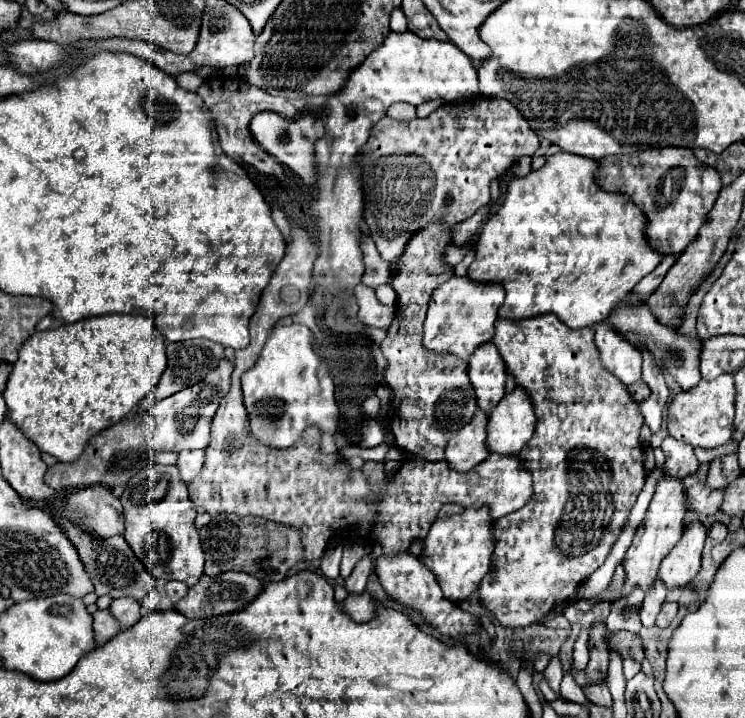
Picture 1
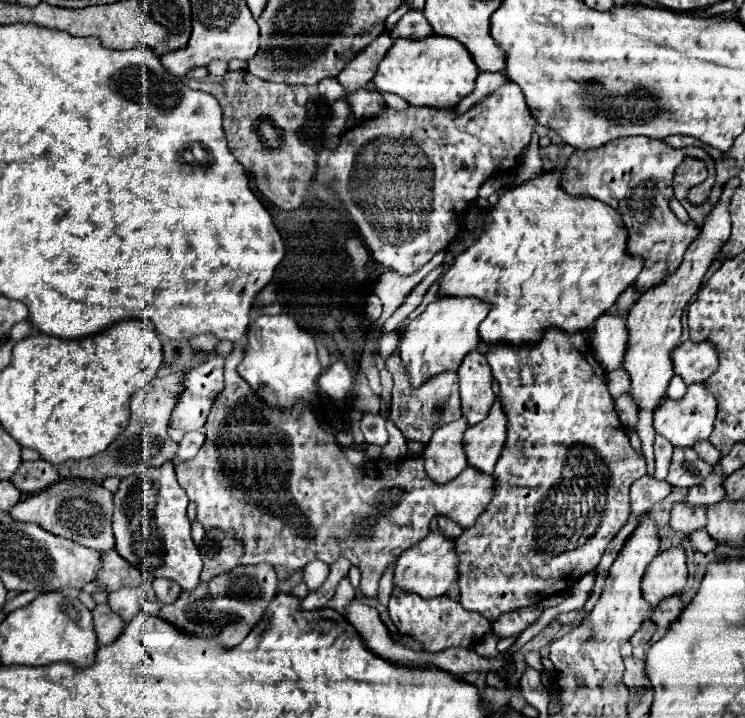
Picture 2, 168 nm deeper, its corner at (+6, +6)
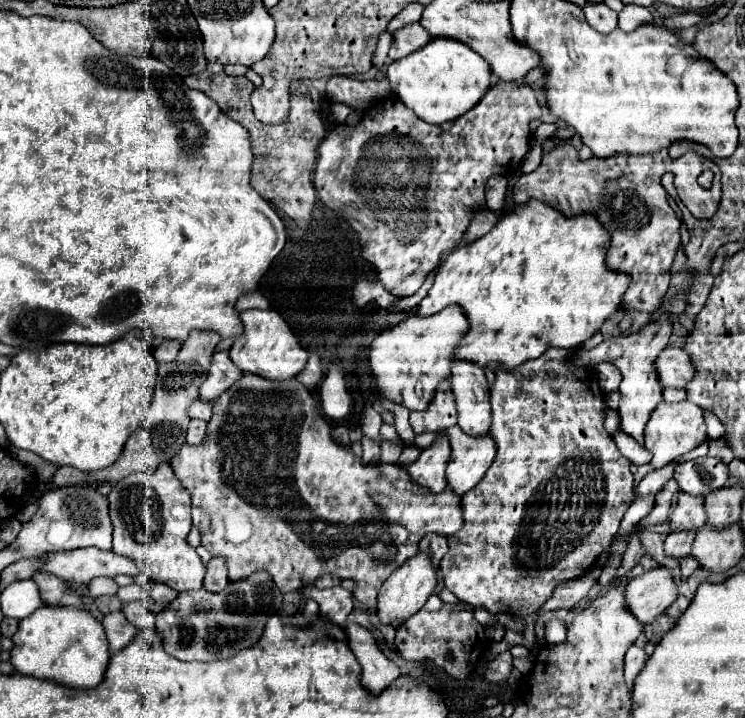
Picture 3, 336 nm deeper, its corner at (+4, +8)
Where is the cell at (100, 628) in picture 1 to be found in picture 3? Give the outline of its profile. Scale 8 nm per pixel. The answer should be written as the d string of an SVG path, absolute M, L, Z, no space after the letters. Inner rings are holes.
M121 611L117 613L109 613L103 617L103 627L109 639L109 651L111 655L119 653L121 649L125 649L137 635L137 627L131 625Z

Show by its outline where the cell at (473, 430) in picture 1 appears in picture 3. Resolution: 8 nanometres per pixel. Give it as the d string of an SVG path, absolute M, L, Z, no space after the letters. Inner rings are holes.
M437 437L437 441L421 451L419 459L407 467L407 473L411 479L415 479L417 485L429 489L431 493L441 493L447 487L445 481L445 467L451 455L451 447L447 443L447 437Z

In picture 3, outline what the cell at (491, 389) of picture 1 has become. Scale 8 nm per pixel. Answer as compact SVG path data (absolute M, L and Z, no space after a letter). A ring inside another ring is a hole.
M455 361L451 367L451 391L457 403L457 425L463 433L471 437L487 435L491 427L491 403L483 369L475 363Z

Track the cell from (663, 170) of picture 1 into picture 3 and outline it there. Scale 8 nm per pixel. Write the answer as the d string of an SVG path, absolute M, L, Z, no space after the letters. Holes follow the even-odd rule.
M567 147L555 151L555 155L549 151L543 155L541 165L533 173L521 175L517 179L513 185L513 201L523 205L531 199L539 199L565 217L591 213L611 235L611 247L607 249L605 257L607 269L631 277L631 283L621 299L621 307L653 313L669 287L669 267L681 241L679 219L667 203L667 193L661 187L661 177L667 171L675 175L675 189L679 199L695 219L709 219L717 211L721 201L719 167L713 161L699 157L695 151L689 151L679 159L671 159L667 149L643 157L619 155L609 159L591 157L587 161L581 161L577 155L571 157ZM705 169L715 173L711 189L701 189L697 183L697 177Z

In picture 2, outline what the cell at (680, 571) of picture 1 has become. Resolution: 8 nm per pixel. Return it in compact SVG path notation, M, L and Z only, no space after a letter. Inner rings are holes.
M675 545L659 553L647 567L641 589L643 597L655 607L663 597L677 595L687 583L687 553Z

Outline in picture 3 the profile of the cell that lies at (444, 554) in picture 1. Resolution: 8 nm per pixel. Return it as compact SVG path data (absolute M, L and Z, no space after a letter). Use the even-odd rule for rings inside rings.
M419 553L415 557L411 557L405 565L401 565L399 569L395 569L395 573L391 573L391 577L381 585L379 589L379 597L377 597L377 617L383 625L395 625L397 621L407 619L409 615L417 613L425 601L429 599L429 595L435 593L435 569L431 565L431 557L429 553Z

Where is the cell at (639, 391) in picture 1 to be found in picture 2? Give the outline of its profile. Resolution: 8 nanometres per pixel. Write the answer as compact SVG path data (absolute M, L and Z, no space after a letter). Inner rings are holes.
M623 369L609 371L609 373L607 373L607 383L609 383L611 395L621 397L623 393L629 391L629 373L625 373Z

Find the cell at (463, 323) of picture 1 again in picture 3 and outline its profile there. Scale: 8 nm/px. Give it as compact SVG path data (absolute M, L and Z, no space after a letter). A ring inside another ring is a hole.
M451 305L431 317L411 315L395 327L381 331L369 349L369 369L381 397L393 403L401 401L409 411L425 411L437 385L449 377L455 347L465 331L467 317L457 305Z

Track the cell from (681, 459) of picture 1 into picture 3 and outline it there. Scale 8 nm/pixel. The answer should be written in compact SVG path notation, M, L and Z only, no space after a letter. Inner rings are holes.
M705 455L677 465L673 477L679 483L681 491L705 497L715 489L723 489L729 477L729 467L723 463L723 459Z

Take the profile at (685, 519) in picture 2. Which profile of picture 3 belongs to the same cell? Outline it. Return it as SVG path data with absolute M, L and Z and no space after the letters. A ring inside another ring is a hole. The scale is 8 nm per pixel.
M669 533L663 543L665 555L681 561L683 557L687 557L691 553L693 539L695 539L695 533Z

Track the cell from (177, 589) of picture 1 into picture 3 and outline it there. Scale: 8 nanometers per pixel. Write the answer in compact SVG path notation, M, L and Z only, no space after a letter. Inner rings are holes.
M153 583L153 585L151 585L151 599L153 599L153 601L163 603L163 605L169 605L175 597L177 597L177 593L175 593L171 587L161 585L161 583Z

